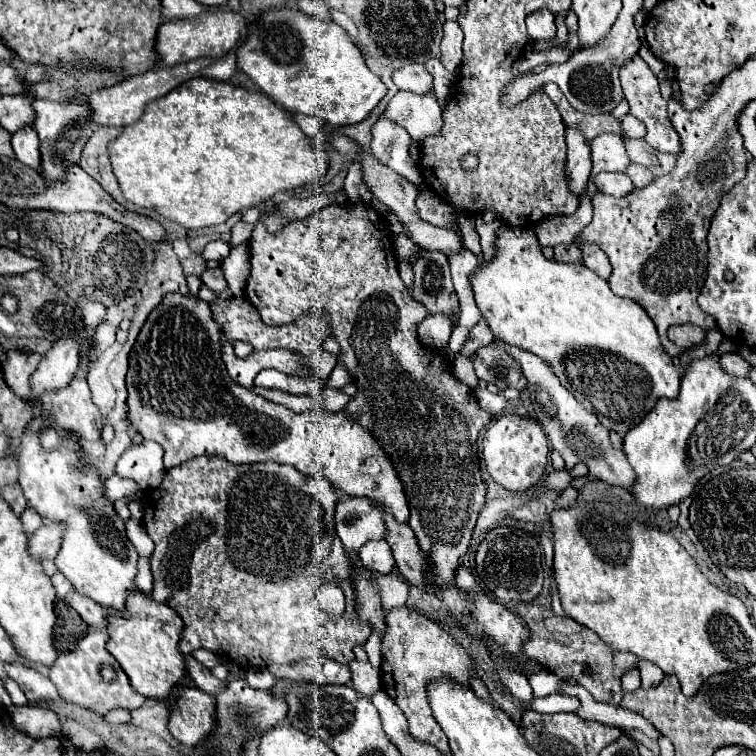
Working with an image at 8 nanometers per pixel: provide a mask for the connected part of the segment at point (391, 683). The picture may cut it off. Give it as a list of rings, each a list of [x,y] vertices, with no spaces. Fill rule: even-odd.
[[[399,607],[387,615],[387,631],[383,635],[383,687],[391,689],[391,699],[401,707],[409,723],[409,735],[415,741],[435,745],[443,755],[451,755],[447,737],[443,729],[435,721],[431,713],[431,705],[427,699],[427,685],[433,679],[449,677],[451,681],[461,685],[471,685],[473,673],[477,673],[475,661],[467,655],[467,651],[433,619],[417,613],[413,607]]]

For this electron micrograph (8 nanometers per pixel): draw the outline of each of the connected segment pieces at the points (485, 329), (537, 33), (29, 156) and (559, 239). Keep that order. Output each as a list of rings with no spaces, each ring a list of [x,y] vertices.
[[[481,319],[481,321],[471,329],[471,337],[469,337],[469,341],[465,343],[463,351],[465,351],[467,355],[473,355],[477,349],[481,349],[481,347],[485,347],[487,343],[491,343],[491,339],[493,339],[493,333],[491,333],[489,325]]]
[[[535,11],[527,17],[527,31],[529,35],[537,39],[553,39],[555,37],[555,17],[551,17],[547,11]]]
[[[23,127],[17,133],[11,135],[11,147],[15,151],[15,157],[23,161],[29,167],[35,167],[39,171],[41,167],[41,155],[39,155],[39,139],[33,131],[33,127]]]
[[[583,193],[581,197],[581,207],[577,215],[571,217],[547,217],[545,221],[541,221],[535,227],[537,239],[541,247],[555,247],[559,243],[573,243],[573,237],[577,235],[577,231],[583,231],[583,227],[591,221],[591,199],[587,197],[587,193]]]

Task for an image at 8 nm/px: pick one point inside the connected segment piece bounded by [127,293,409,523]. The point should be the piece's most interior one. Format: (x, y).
(179, 394)

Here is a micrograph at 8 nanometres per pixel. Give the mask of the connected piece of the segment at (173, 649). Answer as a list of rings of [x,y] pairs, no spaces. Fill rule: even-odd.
[[[137,591],[127,601],[127,611],[109,611],[107,615],[111,627],[109,633],[109,653],[119,661],[123,671],[127,673],[131,687],[155,701],[167,701],[175,683],[183,683],[187,679],[185,655],[179,651],[183,621],[167,607],[165,603],[155,603],[151,597]]]

